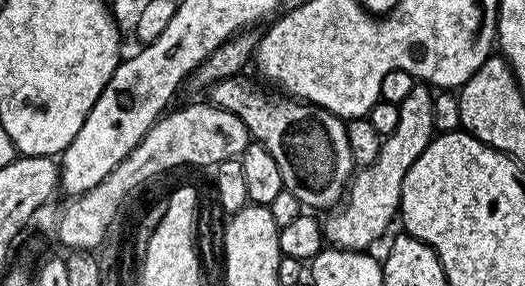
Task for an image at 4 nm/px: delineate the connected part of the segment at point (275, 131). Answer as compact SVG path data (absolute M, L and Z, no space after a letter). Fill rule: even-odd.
M244 77L234 79L222 79L210 84L210 102L216 107L232 111L244 125L247 132L256 143L260 143L277 160L277 166L281 169L281 181L284 191L293 193L297 201L303 203L304 208L323 207L330 209L342 200L352 178L356 165L351 160L349 153L349 137L347 136L347 124L332 111L313 103L304 103L294 97L282 97L274 103L271 99L266 99L259 92L259 87L255 83L250 83Z

